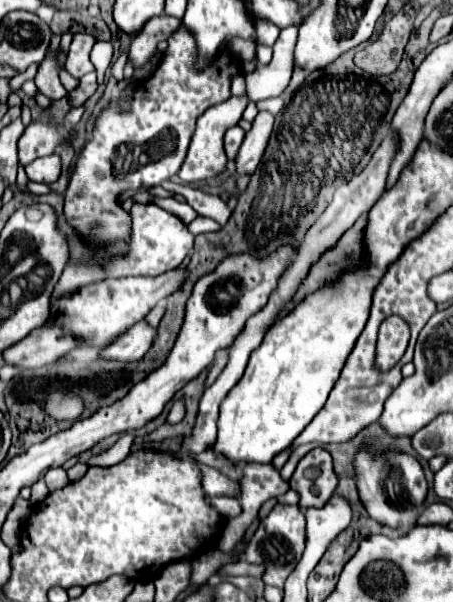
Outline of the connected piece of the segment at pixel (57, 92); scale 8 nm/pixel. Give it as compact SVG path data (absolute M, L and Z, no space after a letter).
M55 49L53 55L49 55L37 69L37 75L35 75L35 83L39 87L39 91L49 97L49 99L63 99L67 97L67 89L61 85L59 81L59 73L61 73L61 67L63 67L63 59L61 59L61 51Z

